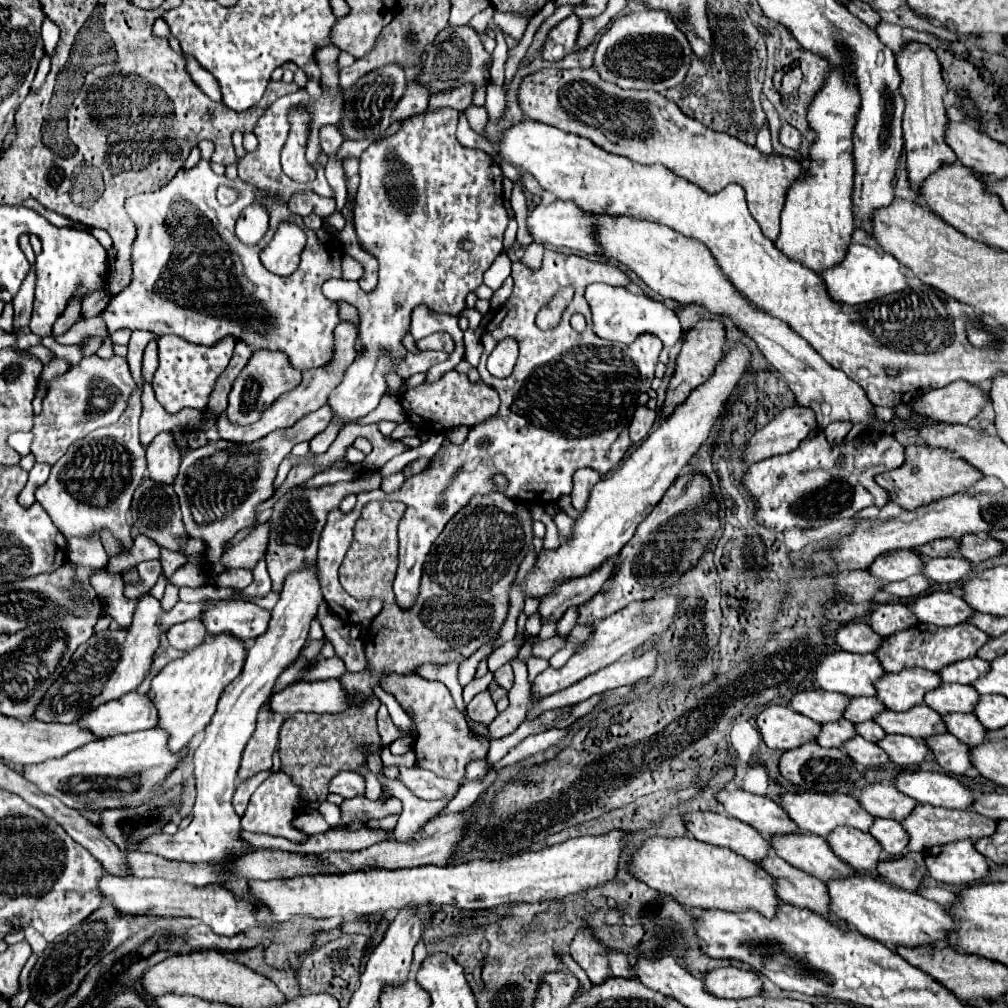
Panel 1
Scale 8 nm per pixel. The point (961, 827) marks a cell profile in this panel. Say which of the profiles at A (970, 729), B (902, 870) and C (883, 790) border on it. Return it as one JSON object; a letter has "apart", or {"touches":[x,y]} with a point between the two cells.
{"A":"apart","B":{"touches":[915,851]},"C":{"touches":[910,814]}}

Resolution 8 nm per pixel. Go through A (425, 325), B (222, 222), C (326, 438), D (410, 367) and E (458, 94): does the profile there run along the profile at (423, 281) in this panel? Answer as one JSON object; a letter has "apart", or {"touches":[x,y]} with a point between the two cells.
{"A":{"touches":[428,309]},"B":{"touches":[322,291]},"C":{"touches":[338,421]},"D":{"touches":[401,363]},"E":{"touches":[446,106]}}

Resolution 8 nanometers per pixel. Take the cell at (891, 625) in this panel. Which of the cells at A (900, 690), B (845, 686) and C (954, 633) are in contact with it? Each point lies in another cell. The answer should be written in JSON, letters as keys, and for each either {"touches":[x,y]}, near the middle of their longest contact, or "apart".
{"A":"apart","B":"apart","C":{"touches":[902,630]}}

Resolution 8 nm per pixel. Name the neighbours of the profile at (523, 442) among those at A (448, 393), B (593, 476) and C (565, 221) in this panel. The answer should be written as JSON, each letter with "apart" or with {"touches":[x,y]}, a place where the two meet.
{"A":{"touches":[498,408]},"B":{"touches":[579,469]},"C":{"touches":[576,252]}}

